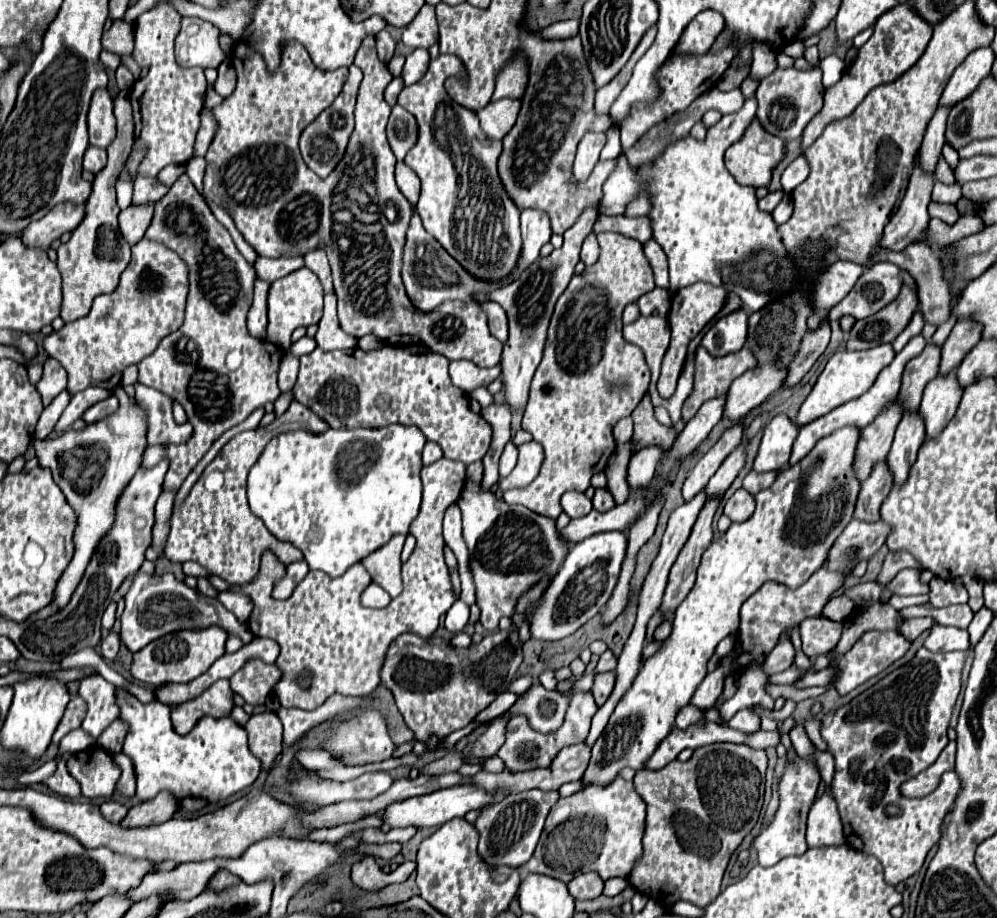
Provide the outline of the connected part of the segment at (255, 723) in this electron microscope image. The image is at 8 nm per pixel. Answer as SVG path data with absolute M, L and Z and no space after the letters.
M258 713L248 719L244 725L248 731L250 751L260 759L264 769L272 767L272 761L282 751L282 723L276 713Z

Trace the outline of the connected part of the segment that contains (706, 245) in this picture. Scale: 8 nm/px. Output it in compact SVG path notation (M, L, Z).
M746 99L744 107L736 113L724 115L714 127L708 129L708 135L704 141L696 141L690 135L682 141L676 141L670 145L664 155L648 165L642 173L632 171L626 163L626 157L618 159L618 167L612 171L610 179L604 183L604 197L600 203L600 213L602 215L622 215L630 199L638 193L640 185L646 183L650 193L652 193L652 211L648 213L652 219L652 237L662 245L664 253L668 255L668 265L670 265L670 289L678 291L682 287L688 287L698 281L712 283L716 287L726 287L726 291L736 293L744 307L748 311L758 311L766 303L770 303L778 293L790 291L794 285L792 279L796 275L792 263L788 261L786 249L780 241L780 235L776 233L776 223L770 213L760 211L756 205L756 195L754 187L744 187L740 185L730 171L724 167L724 151L738 141L738 137L744 135L748 125L756 117L756 99Z

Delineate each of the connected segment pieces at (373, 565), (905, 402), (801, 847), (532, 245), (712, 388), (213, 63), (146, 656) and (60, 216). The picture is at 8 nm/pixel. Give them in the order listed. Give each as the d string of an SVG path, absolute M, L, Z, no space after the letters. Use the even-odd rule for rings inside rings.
M396 535L386 547L380 547L378 551L370 553L362 565L370 573L372 581L382 585L390 597L396 597L402 591L402 579L400 579L400 551L404 545L406 535Z
M928 343L926 349L908 361L904 375L902 375L902 389L898 393L898 401L902 405L902 411L918 411L922 391L930 379L938 375L940 365L940 347Z
M794 751L788 753L788 759L794 757L794 767L786 767L784 777L780 781L780 807L778 813L774 817L774 821L770 823L768 829L764 829L758 839L756 839L756 849L758 849L758 861L762 867L772 867L776 865L780 859L790 857L790 855L802 855L808 847L806 847L806 815L810 811L810 805L814 801L818 783L820 783L820 775L816 771L816 767L804 759L800 759Z
M526 209L520 215L522 223L522 251L515 270L515 276L540 257L540 247L550 241L550 221L544 211Z
M698 347L694 363L694 389L684 401L682 421L690 421L706 399L714 399L714 395L726 395L730 383L754 367L756 359L748 347L722 357L712 357L704 347Z
M182 17L176 35L176 61L182 67L218 68L226 59L218 45L220 31L202 19Z
M220 627L164 635L133 654L131 675L135 680L154 687L164 683L188 683L198 675L202 675L218 657L224 655L226 639L228 639L228 633L222 631Z
M60 203L46 217L30 223L26 231L22 231L22 243L26 247L42 247L48 249L52 241L60 239L62 233L74 231L84 217L84 205Z

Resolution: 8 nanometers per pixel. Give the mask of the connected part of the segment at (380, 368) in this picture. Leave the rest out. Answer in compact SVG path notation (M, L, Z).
M384 345L382 349L374 351L362 351L360 347L346 349L346 351L328 351L314 349L308 355L300 357L300 375L294 387L294 399L298 399L302 405L306 405L310 411L314 411L320 419L324 419L332 429L358 429L358 427L386 427L392 423L402 425L416 425L424 431L428 441L436 441L444 457L472 463L480 461L484 453L490 447L492 439L492 427L482 419L482 415L476 415L468 407L468 395L452 385L448 375L450 361L444 355L426 353L426 355L408 355L404 349Z

